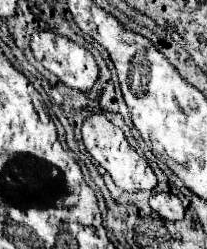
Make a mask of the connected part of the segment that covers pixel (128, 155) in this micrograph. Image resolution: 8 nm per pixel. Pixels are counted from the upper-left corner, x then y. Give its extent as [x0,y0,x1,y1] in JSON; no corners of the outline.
[82,117,156,191]

